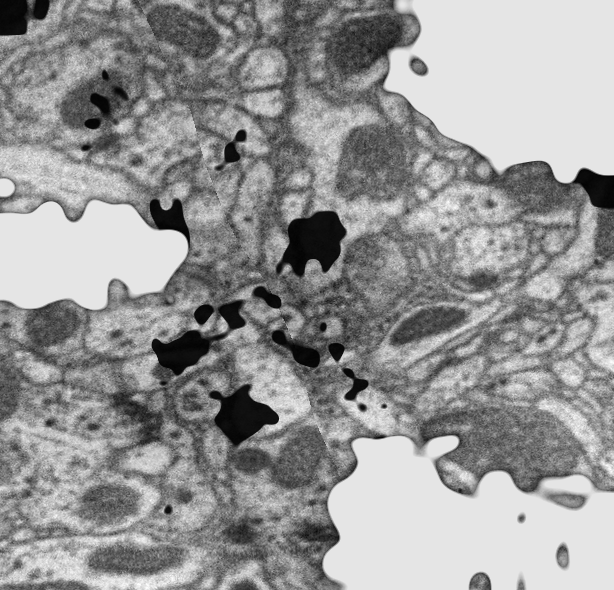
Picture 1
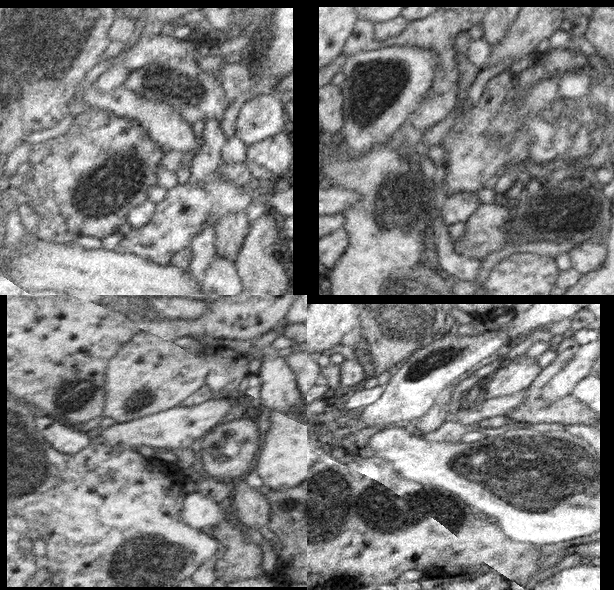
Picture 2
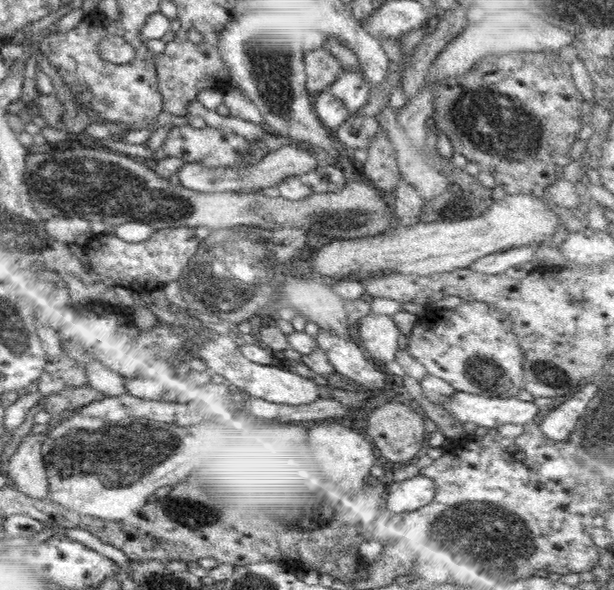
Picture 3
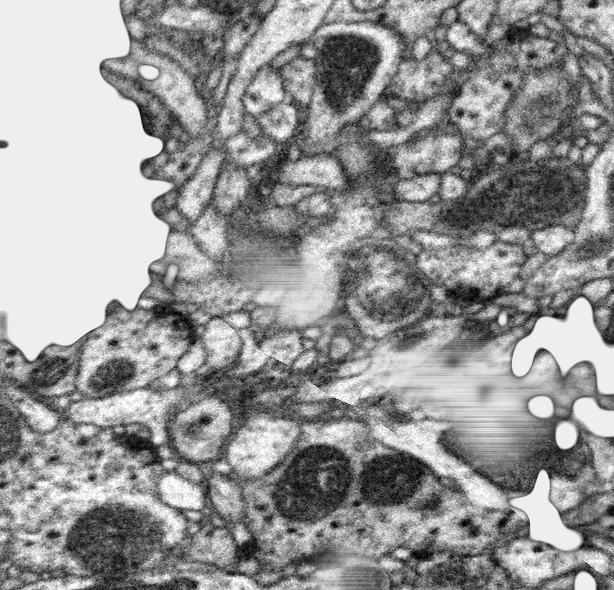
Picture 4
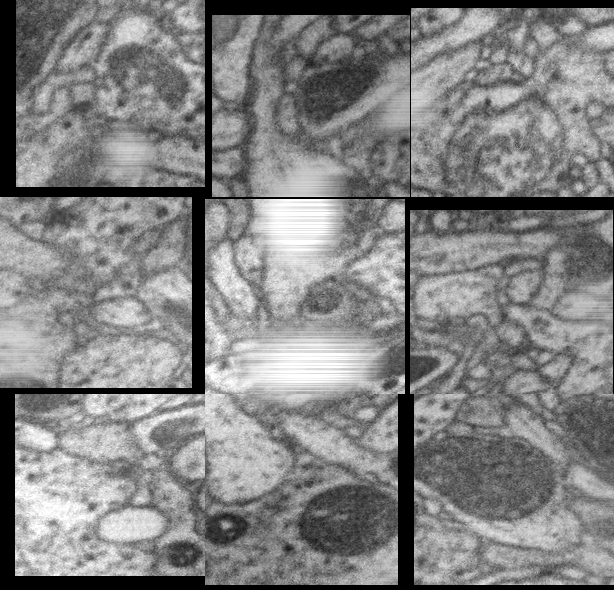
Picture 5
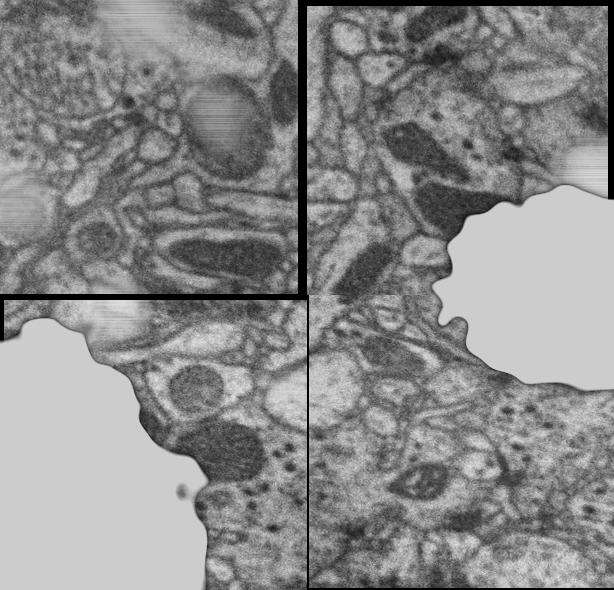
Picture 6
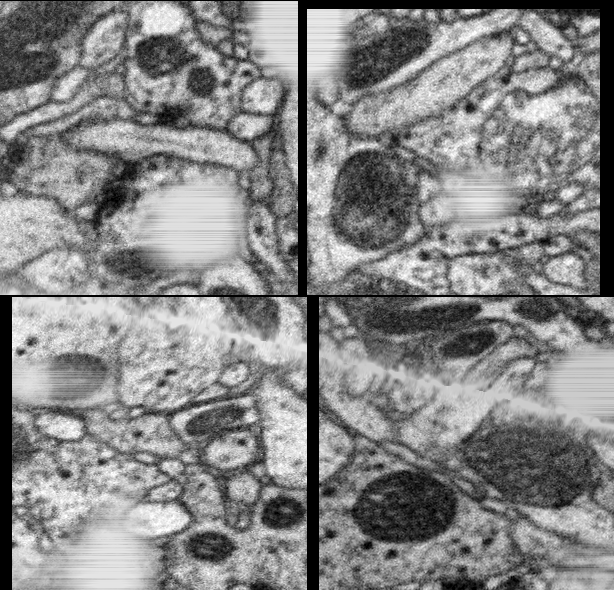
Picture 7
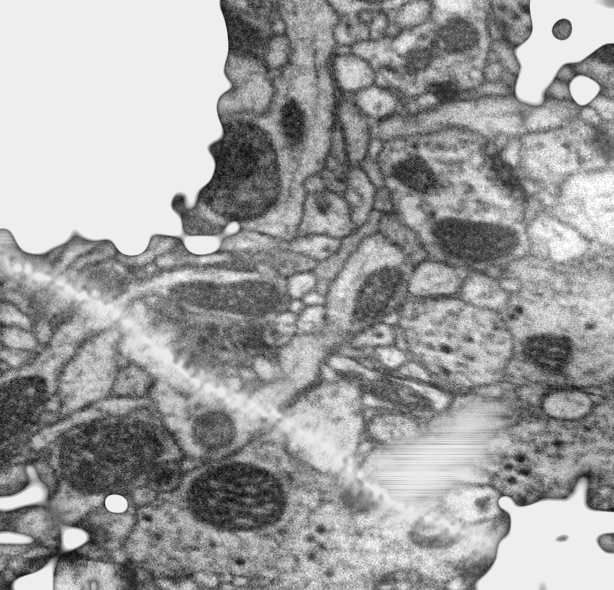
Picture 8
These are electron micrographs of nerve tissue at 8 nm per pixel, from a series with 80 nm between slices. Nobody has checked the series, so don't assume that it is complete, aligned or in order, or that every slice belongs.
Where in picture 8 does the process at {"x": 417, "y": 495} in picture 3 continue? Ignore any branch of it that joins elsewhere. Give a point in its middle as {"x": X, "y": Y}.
{"x": 471, "y": 502}

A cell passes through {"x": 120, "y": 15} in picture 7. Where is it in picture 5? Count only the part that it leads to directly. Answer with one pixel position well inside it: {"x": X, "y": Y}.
{"x": 83, "y": 50}

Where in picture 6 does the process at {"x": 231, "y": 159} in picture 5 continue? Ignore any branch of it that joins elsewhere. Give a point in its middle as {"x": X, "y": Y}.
{"x": 375, "y": 70}

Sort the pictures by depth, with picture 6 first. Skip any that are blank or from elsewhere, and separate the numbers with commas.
6, 8, 7, 5, 1, 2, 4, 3

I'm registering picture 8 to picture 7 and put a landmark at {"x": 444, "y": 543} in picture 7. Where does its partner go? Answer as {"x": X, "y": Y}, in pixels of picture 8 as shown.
{"x": 197, "y": 533}

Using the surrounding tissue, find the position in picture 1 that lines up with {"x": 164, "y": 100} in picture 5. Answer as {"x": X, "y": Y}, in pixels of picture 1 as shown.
{"x": 194, "y": 60}

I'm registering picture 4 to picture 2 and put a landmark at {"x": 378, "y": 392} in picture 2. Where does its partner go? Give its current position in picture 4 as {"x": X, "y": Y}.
{"x": 365, "y": 364}

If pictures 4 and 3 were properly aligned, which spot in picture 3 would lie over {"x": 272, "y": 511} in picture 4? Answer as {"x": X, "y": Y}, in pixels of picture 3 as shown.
{"x": 341, "y": 521}

